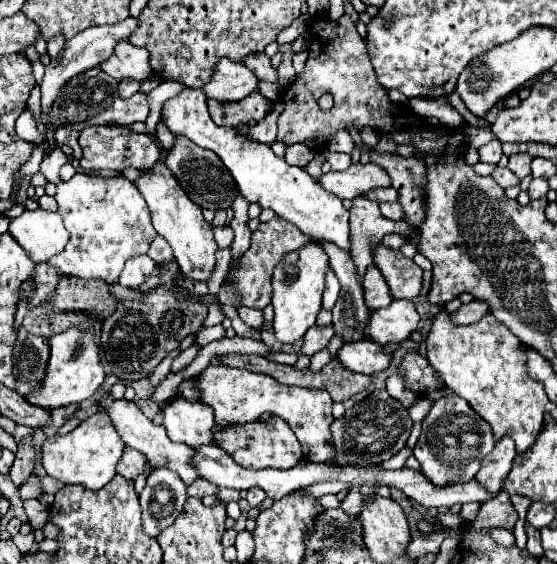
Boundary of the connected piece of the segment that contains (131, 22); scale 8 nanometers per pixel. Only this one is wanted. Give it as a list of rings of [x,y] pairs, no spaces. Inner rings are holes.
[[[129,17],[129,19],[125,19],[117,25],[101,25],[101,27],[85,29],[85,31],[77,33],[73,39],[69,39],[65,43],[65,47],[61,49],[61,53],[55,59],[51,59],[51,63],[45,67],[45,77],[43,77],[43,83],[41,83],[43,109],[49,109],[49,105],[53,105],[53,101],[55,101],[61,85],[65,85],[65,81],[69,81],[73,75],[79,75],[81,71],[97,67],[97,65],[101,65],[101,61],[109,59],[113,55],[113,45],[119,39],[127,39],[129,33],[133,33],[135,27],[137,27],[137,19]]]

